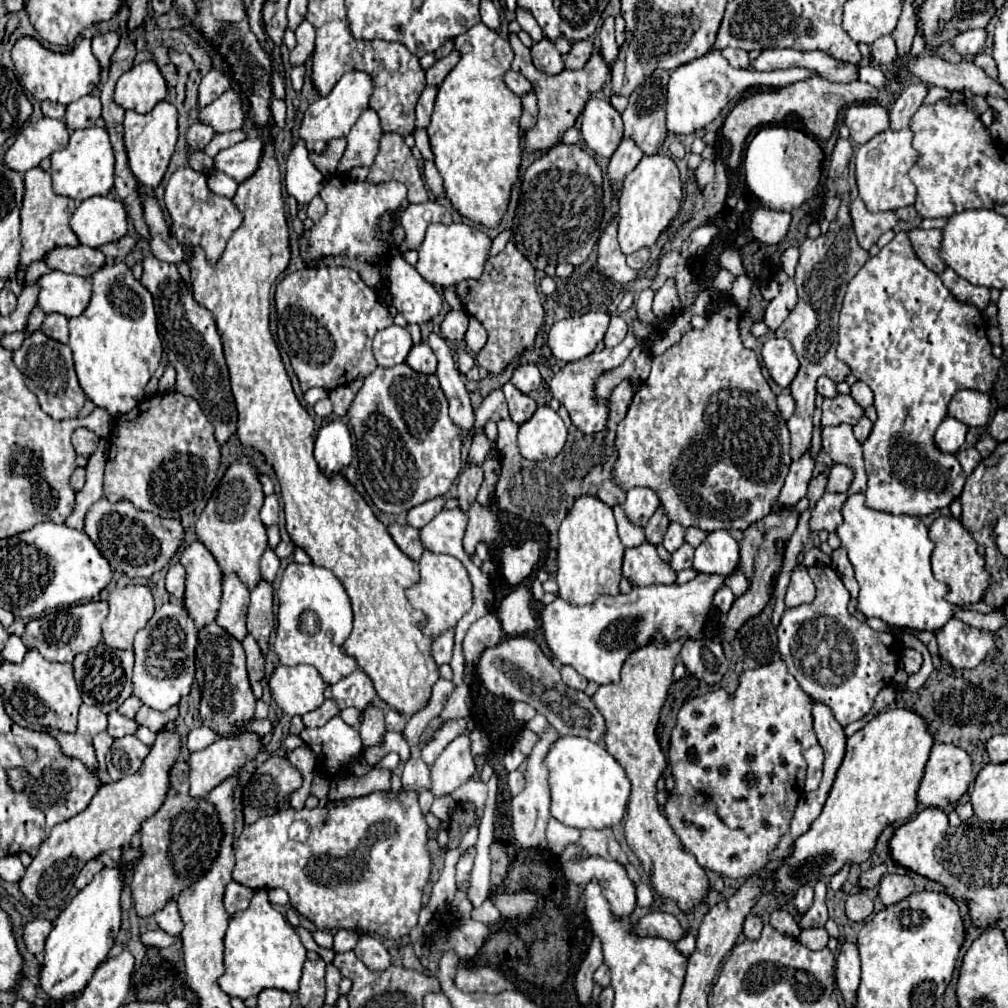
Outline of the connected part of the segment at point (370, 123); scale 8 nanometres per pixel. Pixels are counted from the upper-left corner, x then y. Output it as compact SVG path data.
M366 108L346 136L348 146L338 170L348 172L354 166L370 166L378 154L380 138L382 138L380 118L376 110Z

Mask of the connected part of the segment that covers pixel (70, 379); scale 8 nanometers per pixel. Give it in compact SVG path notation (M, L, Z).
M36 330L22 342L18 350L14 350L12 360L16 368L24 374L26 388L38 396L40 406L48 416L52 416L54 420L66 420L78 416L78 412L84 406L86 394L78 384L74 364L72 364L72 352L66 344L60 344L48 338L44 332Z

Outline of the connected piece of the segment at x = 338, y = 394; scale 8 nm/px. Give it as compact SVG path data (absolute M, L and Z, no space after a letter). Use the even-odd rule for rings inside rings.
M338 386L338 388L330 390L330 400L334 406L334 414L342 418L342 416L346 416L346 412L354 400L354 392L348 386Z

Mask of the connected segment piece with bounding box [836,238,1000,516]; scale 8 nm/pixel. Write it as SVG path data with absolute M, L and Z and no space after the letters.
M894 238L890 244L858 270L850 280L838 320L836 356L846 362L852 374L866 382L874 392L878 420L864 442L864 462L868 488L866 506L890 514L924 516L948 506L960 498L966 474L952 454L944 454L934 444L934 432L946 418L950 398L964 388L988 392L1000 360L992 356L992 344L986 338L982 312L972 304L958 302L942 284L940 276L924 266L908 238Z

